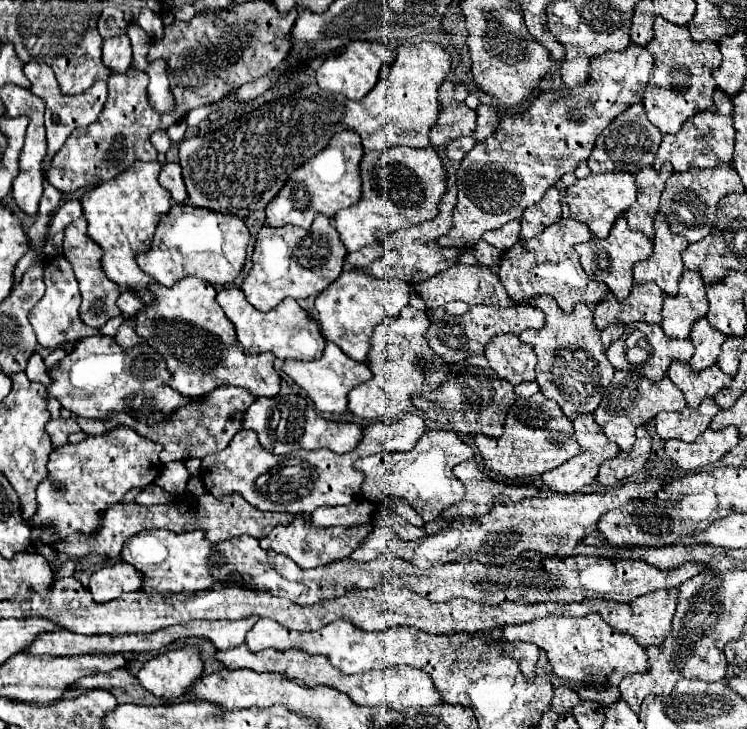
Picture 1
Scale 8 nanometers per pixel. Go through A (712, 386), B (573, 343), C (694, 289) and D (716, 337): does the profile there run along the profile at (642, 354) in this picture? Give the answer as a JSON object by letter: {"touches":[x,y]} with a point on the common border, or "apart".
{"A":{"touches":[675,360]},"B":{"touches":[610,345]},"C":{"touches":[669,336]},"D":{"touches":[694,348]}}

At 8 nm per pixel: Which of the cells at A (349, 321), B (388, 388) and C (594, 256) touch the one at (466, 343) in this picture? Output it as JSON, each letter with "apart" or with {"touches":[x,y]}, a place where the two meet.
{"A":"apart","B":{"touches":[430,347]},"C":"apart"}

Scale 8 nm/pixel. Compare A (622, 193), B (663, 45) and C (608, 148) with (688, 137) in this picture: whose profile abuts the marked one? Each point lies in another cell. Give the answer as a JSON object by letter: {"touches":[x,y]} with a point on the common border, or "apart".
{"A":"apart","B":{"touches":[694,115]},"C":{"touches":[658,146]}}

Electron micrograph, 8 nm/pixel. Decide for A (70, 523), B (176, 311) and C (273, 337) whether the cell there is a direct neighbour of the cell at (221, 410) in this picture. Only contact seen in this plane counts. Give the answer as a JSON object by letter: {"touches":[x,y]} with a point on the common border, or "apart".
{"A":{"touches":[137,433]},"B":{"touches":[226,385]},"C":"apart"}

